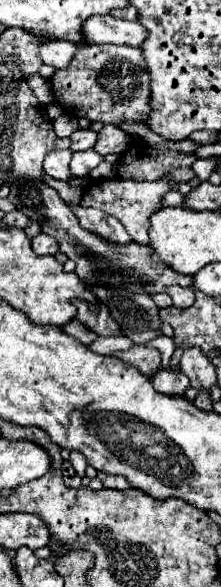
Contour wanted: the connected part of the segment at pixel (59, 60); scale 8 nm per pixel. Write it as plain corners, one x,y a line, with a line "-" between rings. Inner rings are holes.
48,41
48,43
40,45
42,63
52,65
54,69
68,67
74,53
76,53
76,45
68,43
68,41

